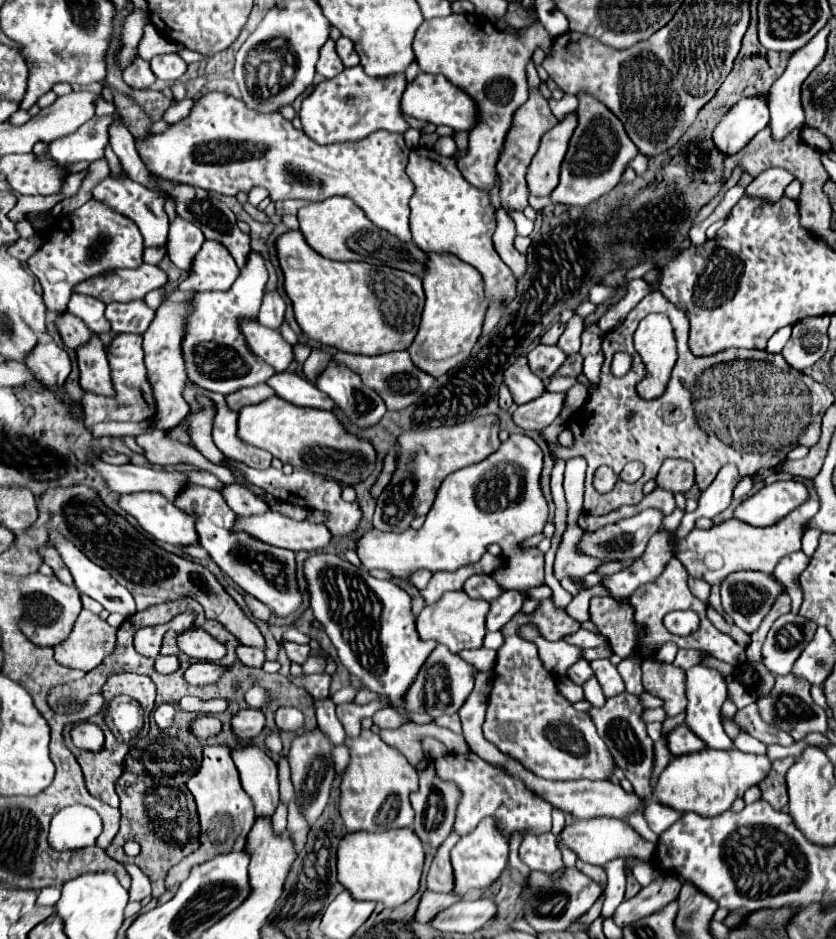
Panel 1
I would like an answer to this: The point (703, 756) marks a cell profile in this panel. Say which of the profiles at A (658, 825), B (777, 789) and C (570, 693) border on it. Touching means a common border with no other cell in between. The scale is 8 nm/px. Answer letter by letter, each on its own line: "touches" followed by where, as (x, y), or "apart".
A: touches (668, 804)
B: touches (767, 775)
C: apart

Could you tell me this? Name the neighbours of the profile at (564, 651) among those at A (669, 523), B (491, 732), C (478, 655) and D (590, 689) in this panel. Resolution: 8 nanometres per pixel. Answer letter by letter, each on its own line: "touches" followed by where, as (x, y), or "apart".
A: apart
B: touches (536, 646)
C: apart
D: apart

